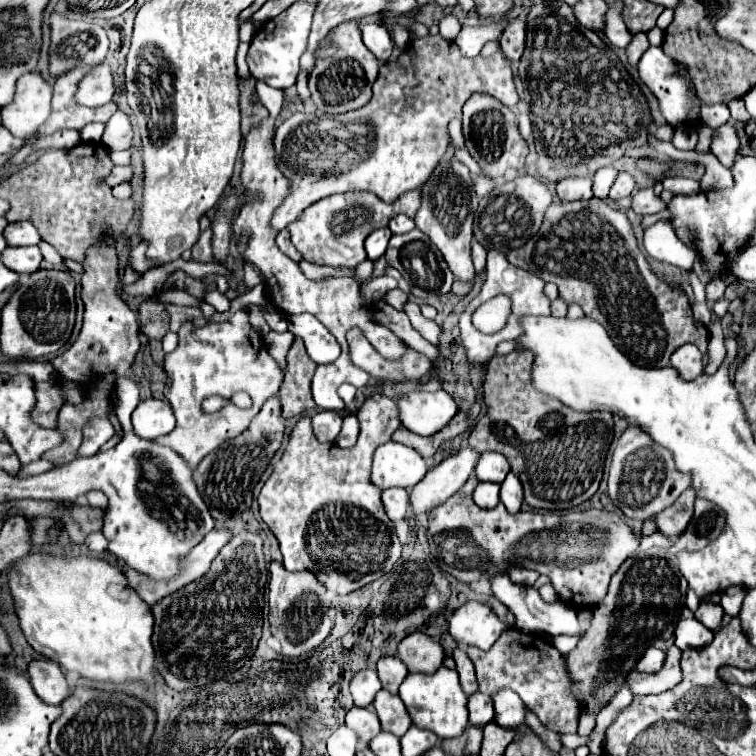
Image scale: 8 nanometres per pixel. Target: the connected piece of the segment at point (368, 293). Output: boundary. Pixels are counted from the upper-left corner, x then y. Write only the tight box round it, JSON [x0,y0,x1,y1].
[361,275,397,303]

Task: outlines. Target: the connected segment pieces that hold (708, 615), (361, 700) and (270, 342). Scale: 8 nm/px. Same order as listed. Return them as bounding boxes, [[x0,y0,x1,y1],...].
[[695,601,723,631],[351,669,381,707],[265,331,293,369]]

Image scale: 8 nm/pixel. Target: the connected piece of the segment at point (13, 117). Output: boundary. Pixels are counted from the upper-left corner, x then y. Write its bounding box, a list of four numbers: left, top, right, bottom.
[1,73,53,137]

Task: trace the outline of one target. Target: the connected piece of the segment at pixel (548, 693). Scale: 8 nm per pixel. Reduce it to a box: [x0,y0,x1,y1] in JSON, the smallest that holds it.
[467,627,581,734]

